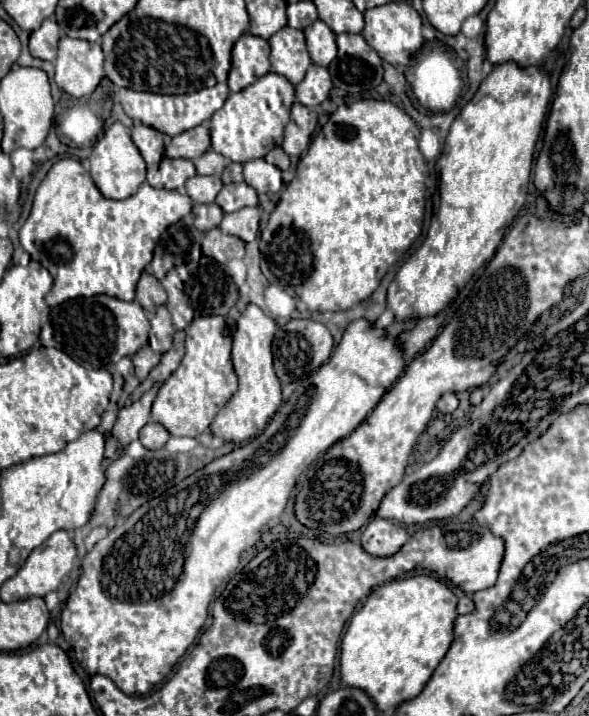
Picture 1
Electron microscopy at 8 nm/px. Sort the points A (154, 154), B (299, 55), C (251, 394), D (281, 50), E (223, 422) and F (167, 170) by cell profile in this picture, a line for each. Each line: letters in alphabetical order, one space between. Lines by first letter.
A
B D
C E
F

